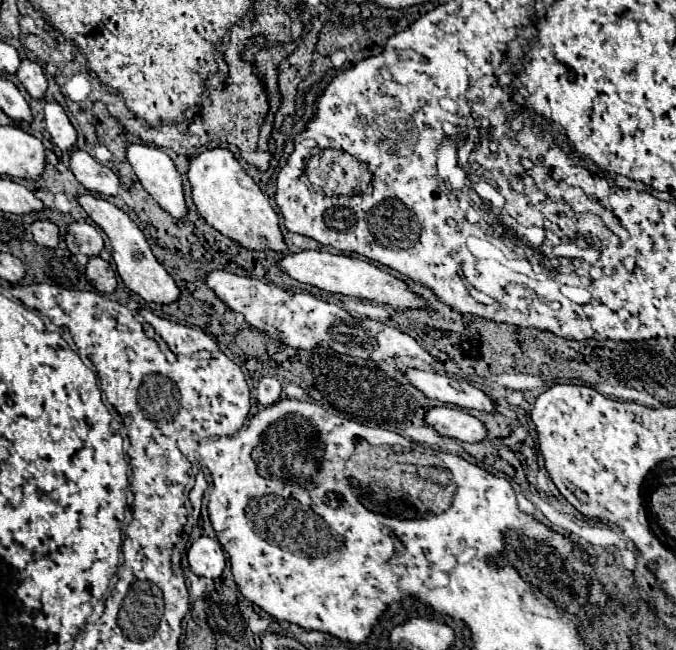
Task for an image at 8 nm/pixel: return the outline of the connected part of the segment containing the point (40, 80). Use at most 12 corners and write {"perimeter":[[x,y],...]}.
{"perimeter":[[21,61],[17,79],[33,99],[43,99],[47,79],[35,61]]}

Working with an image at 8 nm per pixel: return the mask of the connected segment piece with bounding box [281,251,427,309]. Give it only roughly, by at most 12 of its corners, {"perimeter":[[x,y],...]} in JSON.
{"perimeter":[[327,251],[287,255],[293,279],[329,293],[427,309],[405,281],[365,259]]}

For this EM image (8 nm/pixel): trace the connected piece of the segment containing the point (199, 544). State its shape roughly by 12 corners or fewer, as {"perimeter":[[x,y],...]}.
{"perimeter":[[211,537],[193,541],[187,559],[197,577],[215,579],[225,553]]}

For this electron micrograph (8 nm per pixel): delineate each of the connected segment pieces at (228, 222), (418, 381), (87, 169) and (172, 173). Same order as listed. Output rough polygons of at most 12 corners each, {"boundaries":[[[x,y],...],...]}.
{"boundaries":[[[227,149],[191,159],[201,217],[245,251],[283,253],[269,199]],[[409,369],[425,397],[461,409],[497,411],[485,391],[463,379]],[[71,153],[71,171],[89,191],[115,197],[119,177],[89,153]],[[127,147],[143,189],[175,219],[187,215],[183,181],[159,147]]]}

